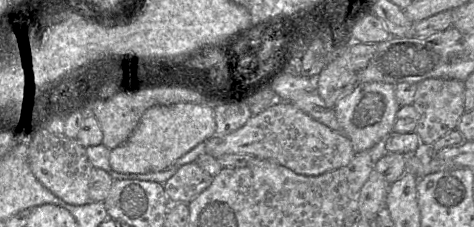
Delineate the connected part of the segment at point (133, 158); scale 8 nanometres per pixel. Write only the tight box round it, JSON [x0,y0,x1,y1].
[110,103,215,174]

